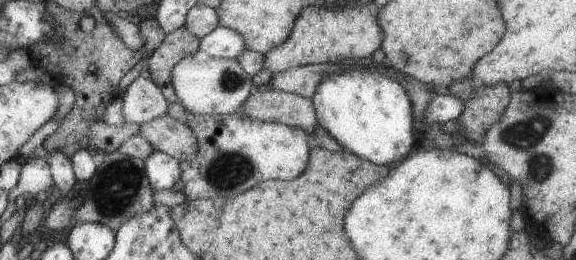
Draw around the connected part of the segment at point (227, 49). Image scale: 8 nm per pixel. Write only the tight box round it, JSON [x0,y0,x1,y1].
[200,26,247,59]

